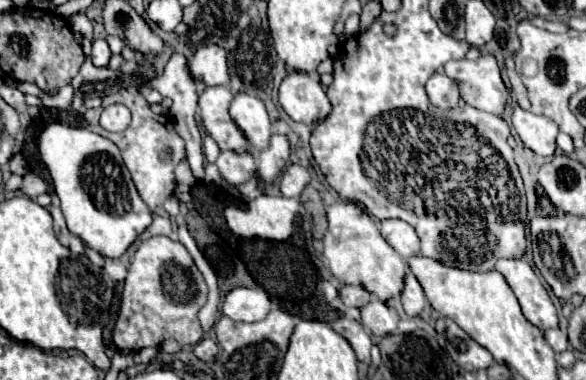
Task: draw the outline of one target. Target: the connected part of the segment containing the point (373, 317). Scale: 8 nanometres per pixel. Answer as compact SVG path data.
M372 297L372 301L368 305L364 305L362 309L362 325L378 337L386 337L396 333L398 327L398 313L388 307L386 303L382 303L380 299Z

